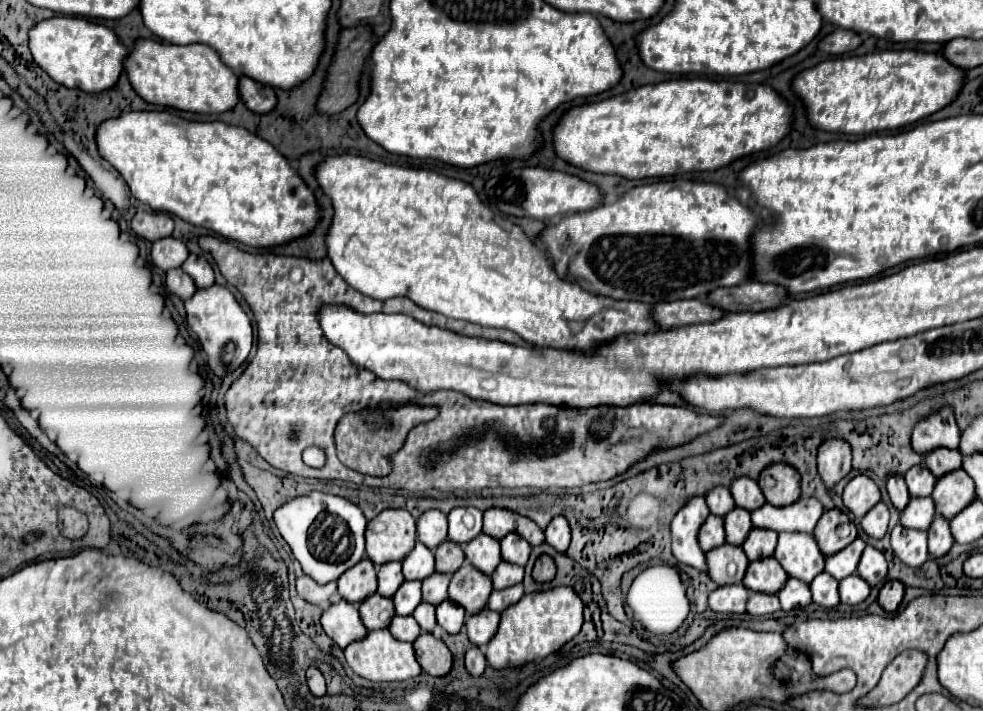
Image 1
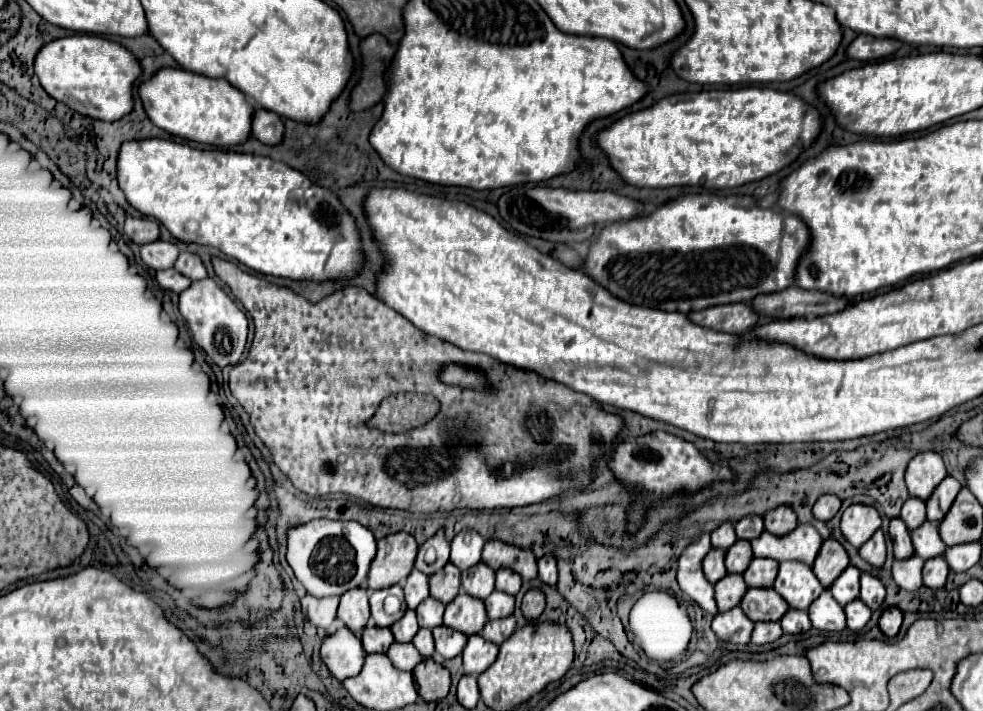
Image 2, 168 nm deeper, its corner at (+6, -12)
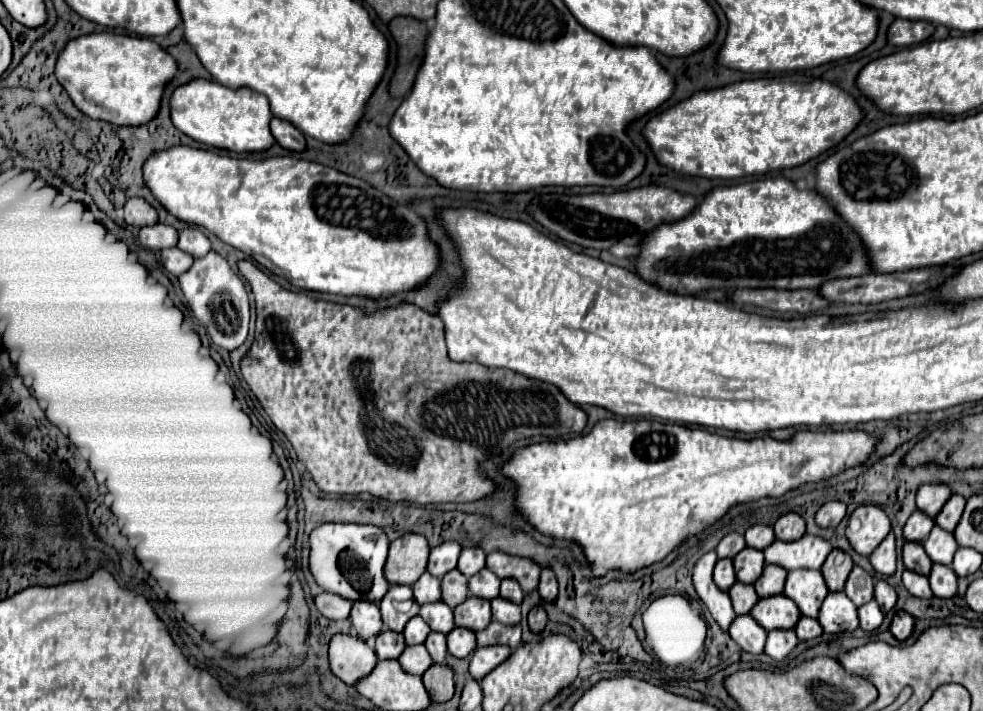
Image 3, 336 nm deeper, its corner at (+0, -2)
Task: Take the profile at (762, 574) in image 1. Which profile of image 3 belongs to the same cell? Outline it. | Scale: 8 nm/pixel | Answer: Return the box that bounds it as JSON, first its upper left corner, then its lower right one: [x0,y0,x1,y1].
[751,593,801,631]

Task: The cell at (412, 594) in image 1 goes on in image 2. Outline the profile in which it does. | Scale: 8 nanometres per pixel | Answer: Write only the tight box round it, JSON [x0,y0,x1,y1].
[391,609,419,643]

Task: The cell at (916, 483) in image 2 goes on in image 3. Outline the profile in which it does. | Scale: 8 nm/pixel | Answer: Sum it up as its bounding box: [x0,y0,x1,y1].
[917,483,951,517]

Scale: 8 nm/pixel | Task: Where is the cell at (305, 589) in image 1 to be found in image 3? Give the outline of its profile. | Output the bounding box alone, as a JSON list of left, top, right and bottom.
[315,593,351,621]

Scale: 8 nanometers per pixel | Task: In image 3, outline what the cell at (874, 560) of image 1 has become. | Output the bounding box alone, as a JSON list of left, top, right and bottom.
[875,579,897,613]

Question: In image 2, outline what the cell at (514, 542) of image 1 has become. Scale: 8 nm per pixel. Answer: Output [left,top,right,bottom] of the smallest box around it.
[495,569,521,595]

